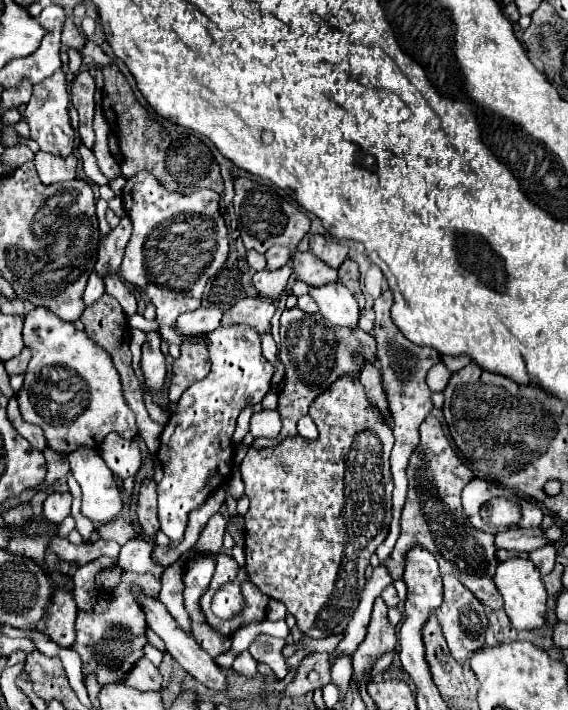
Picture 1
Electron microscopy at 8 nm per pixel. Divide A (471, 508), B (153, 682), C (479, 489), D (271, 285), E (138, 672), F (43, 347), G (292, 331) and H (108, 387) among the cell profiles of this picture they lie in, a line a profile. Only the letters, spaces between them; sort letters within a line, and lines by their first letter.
A C
B E
D
F H
G

